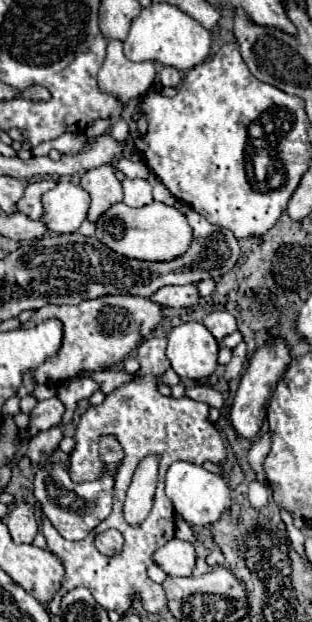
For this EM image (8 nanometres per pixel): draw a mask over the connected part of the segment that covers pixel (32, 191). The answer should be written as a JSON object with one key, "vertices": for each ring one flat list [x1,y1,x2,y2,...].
{"vertices":[[45,180,45,182,33,182,25,188,25,194,23,198,17,202,17,210,21,214,25,214,27,218,31,220,39,220,43,216,43,206,41,206,41,196,55,188,55,182,53,180]]}

